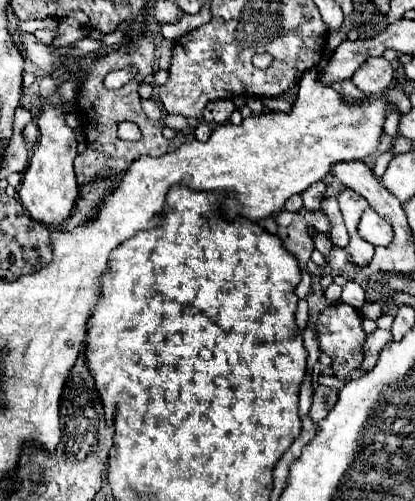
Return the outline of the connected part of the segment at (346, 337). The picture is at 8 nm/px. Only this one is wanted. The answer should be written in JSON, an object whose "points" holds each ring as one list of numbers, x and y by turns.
{"points":[[331,304,327,306,317,322,319,346,333,358,335,376,345,378,355,366,363,362,361,342,365,332,361,328,359,312,349,304]]}

